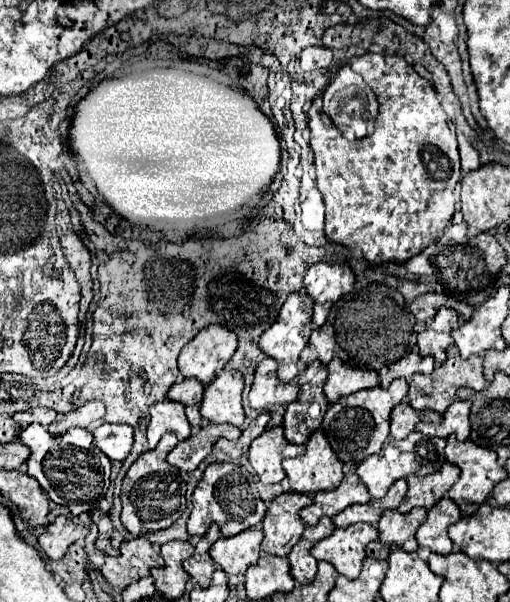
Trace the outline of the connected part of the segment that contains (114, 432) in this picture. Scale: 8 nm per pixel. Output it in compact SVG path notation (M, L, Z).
M101 424L93 430L93 446L109 456L109 460L125 460L133 446L133 428L127 424Z

